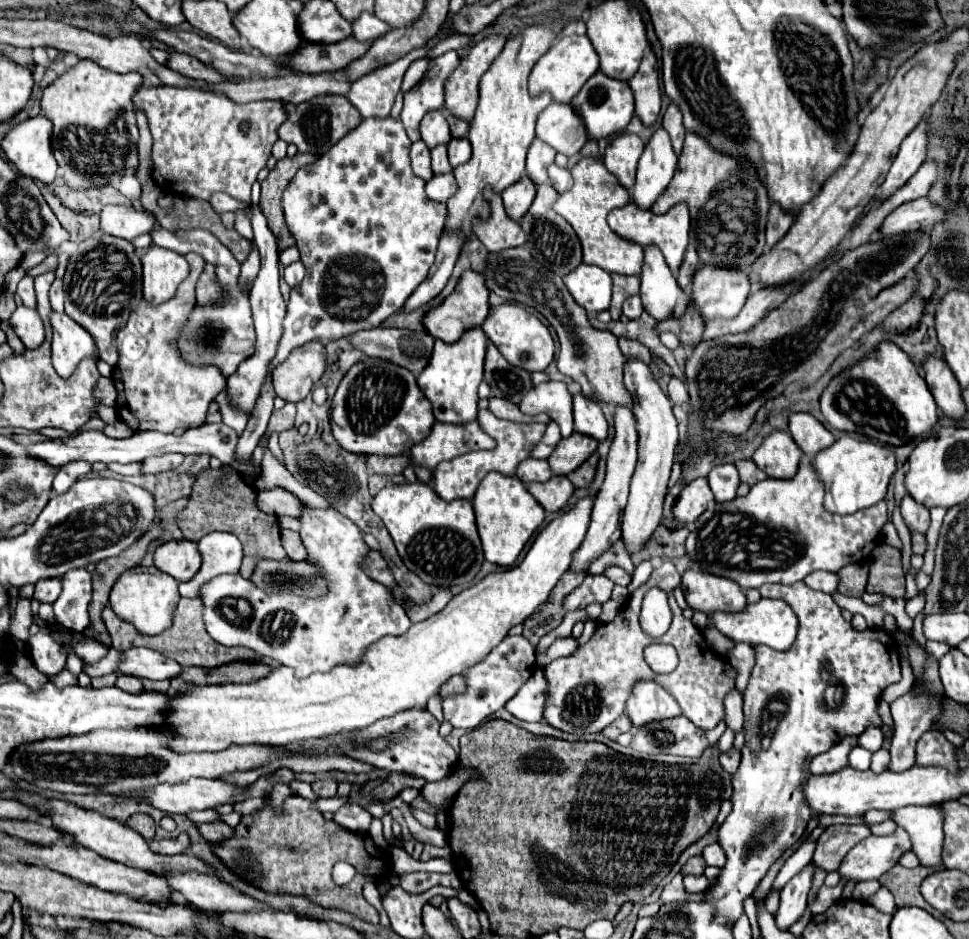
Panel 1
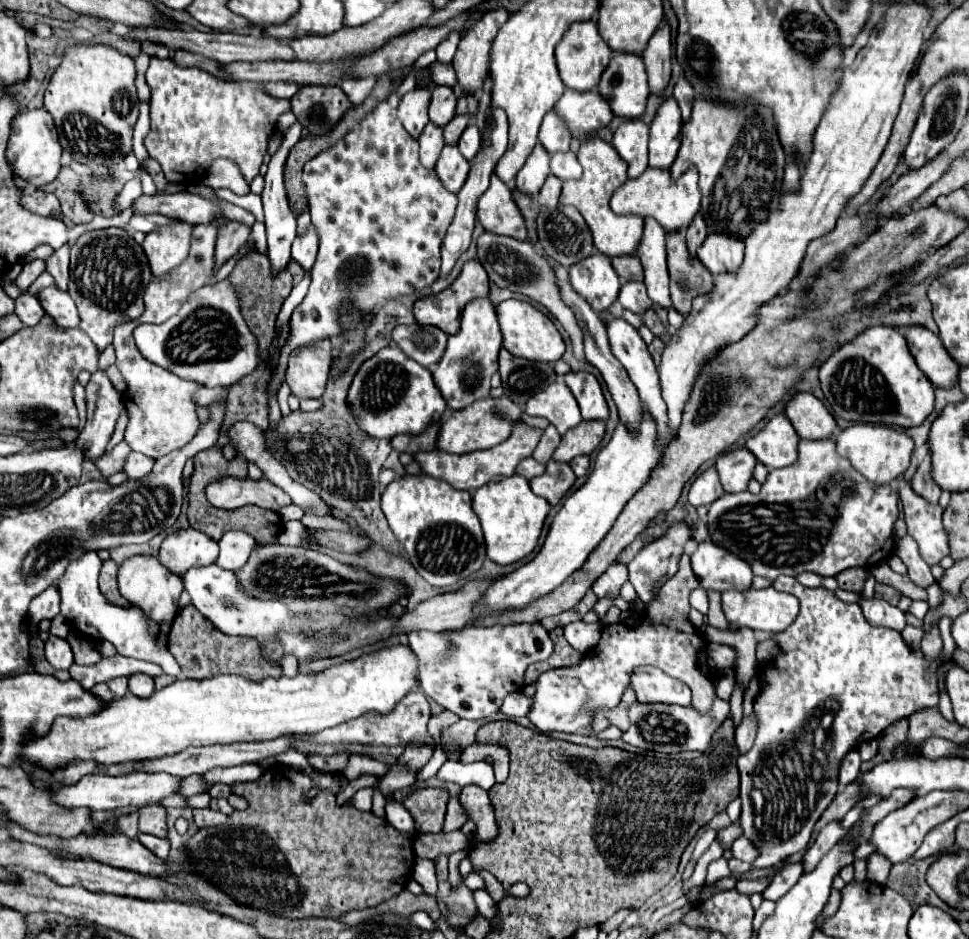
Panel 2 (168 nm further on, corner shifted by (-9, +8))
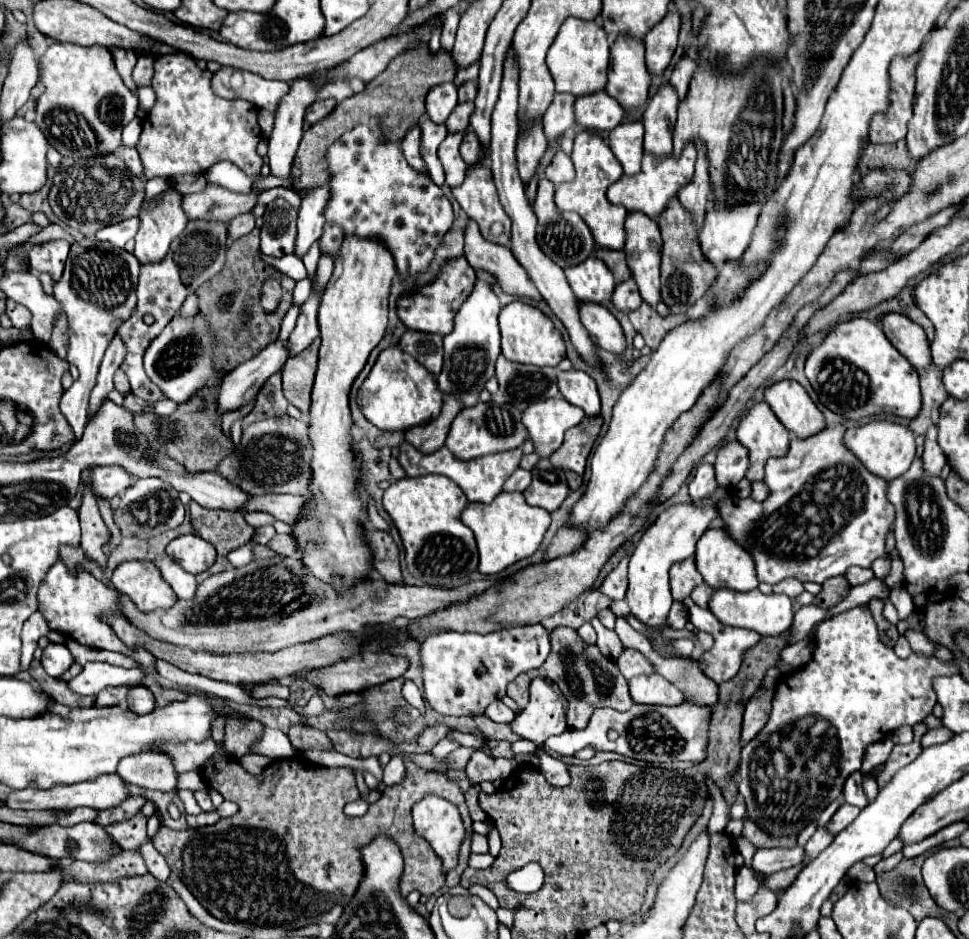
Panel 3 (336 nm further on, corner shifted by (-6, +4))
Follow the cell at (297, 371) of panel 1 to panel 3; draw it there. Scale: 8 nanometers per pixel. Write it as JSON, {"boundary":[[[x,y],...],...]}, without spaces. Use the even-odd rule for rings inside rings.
{"boundary":[[[314,339],[308,349],[288,359],[282,369],[284,397],[300,411],[310,409],[310,395],[312,395],[312,383],[316,375],[318,349],[320,349],[320,339]]]}

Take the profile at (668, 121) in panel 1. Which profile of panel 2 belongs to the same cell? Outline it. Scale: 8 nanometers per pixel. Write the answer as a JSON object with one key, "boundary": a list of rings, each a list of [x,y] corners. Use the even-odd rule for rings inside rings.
{"boundary":[[[681,77],[675,85],[675,91],[673,91],[675,99],[679,101],[679,107],[681,107],[681,113],[683,113],[683,121],[687,121],[691,117],[691,107],[693,107],[693,87],[689,87],[689,81],[685,77]]]}

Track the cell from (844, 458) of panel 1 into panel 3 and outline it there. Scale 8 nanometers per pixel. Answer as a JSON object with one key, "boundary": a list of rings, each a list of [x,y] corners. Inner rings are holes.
{"boundary":[[[870,421],[866,425],[846,429],[844,447],[848,447],[872,475],[882,477],[886,481],[900,477],[910,467],[910,463],[916,455],[914,433],[908,427],[902,427],[902,425],[890,423],[890,421]]]}

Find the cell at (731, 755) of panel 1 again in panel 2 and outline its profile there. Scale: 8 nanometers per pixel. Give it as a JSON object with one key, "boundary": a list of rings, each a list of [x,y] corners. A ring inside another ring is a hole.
{"boundary":[[[753,713],[749,717],[743,717],[737,731],[735,731],[735,741],[737,741],[739,753],[747,753],[751,749],[755,735],[757,735],[757,717]]]}

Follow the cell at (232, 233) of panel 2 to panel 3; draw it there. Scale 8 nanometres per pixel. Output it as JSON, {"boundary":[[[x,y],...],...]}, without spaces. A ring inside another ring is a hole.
{"boundary":[[[252,213],[238,215],[238,217],[234,217],[234,219],[228,223],[228,241],[232,243],[232,241],[248,235],[252,229],[254,229],[254,217],[252,217]]]}

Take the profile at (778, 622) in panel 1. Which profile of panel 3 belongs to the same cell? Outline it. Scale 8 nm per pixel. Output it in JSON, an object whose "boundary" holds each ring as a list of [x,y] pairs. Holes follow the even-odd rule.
{"boundary":[[[758,589],[754,591],[748,591],[748,593],[738,593],[738,591],[716,591],[708,603],[710,611],[718,617],[718,621],[722,621],[724,625],[732,625],[732,627],[746,627],[746,629],[752,629],[760,635],[770,635],[770,637],[776,637],[776,635],[782,635],[790,629],[792,625],[792,617],[794,617],[794,611],[792,611],[792,601],[790,597],[786,595],[778,595],[778,593],[770,593],[770,595],[764,595],[760,593]]]}

